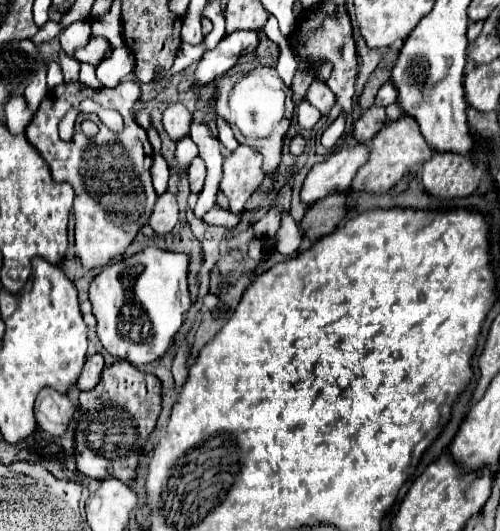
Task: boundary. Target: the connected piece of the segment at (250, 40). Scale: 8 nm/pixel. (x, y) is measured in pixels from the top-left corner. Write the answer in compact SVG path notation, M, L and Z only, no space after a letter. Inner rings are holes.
M236 31L226 35L214 49L206 49L194 71L194 87L204 87L224 75L240 55L252 53L258 47L258 31Z

